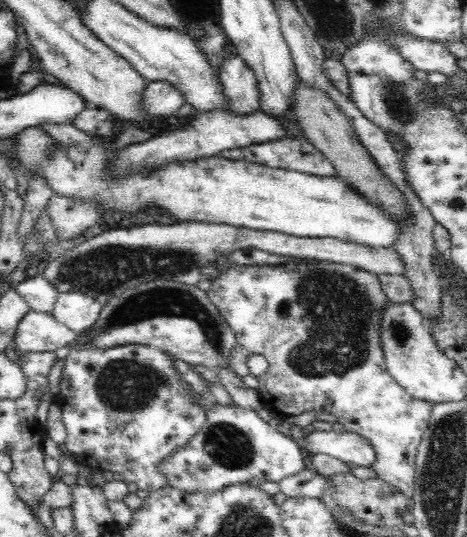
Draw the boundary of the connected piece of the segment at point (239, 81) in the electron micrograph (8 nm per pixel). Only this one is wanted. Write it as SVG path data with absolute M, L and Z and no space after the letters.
M233 52L218 71L229 111L236 115L250 115L260 110L258 80L240 56Z

